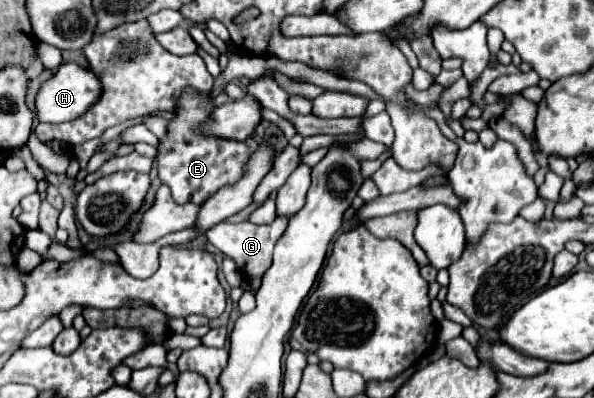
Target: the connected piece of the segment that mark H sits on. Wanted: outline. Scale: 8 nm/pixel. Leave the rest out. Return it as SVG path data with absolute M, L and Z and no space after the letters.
M64 63L58 67L54 77L40 87L40 93L36 97L38 119L42 123L44 121L64 123L64 121L78 119L82 113L86 113L86 109L90 109L90 105L94 105L94 101L98 101L100 95L102 95L102 83L98 81L98 75L94 71L80 67L76 63Z

